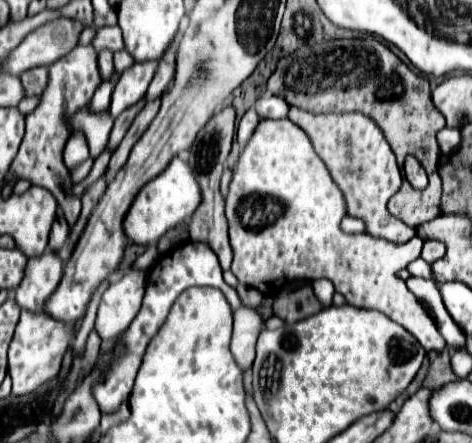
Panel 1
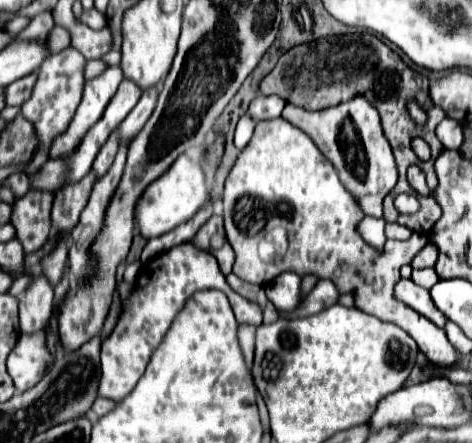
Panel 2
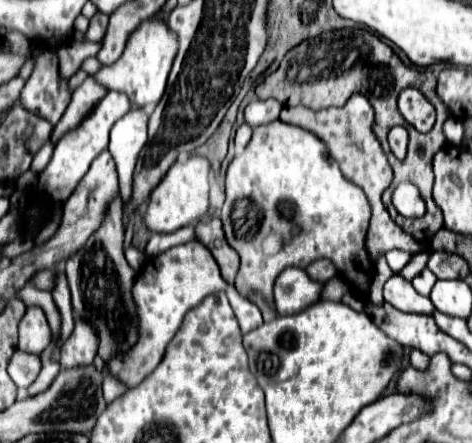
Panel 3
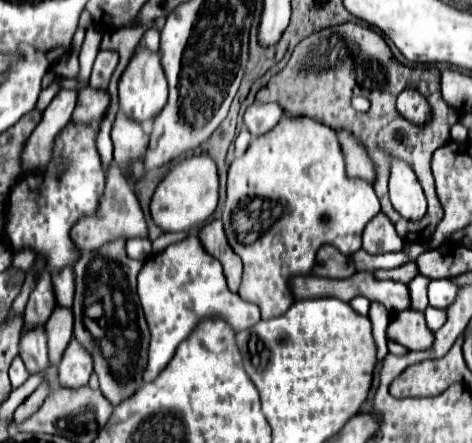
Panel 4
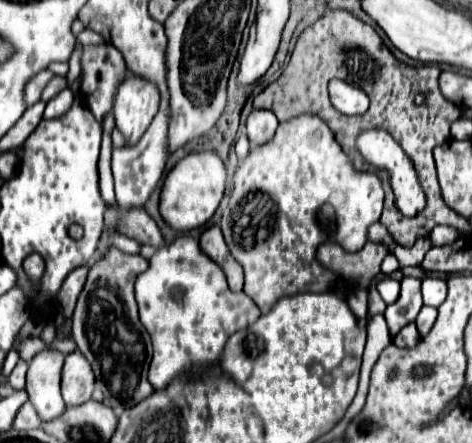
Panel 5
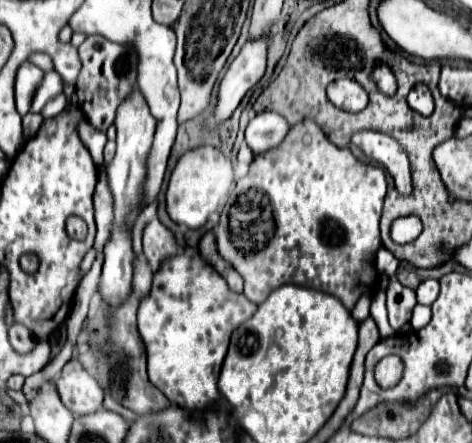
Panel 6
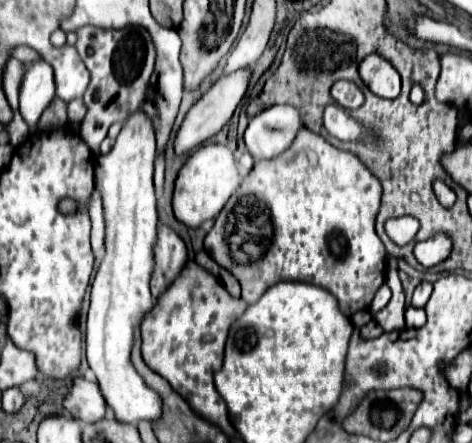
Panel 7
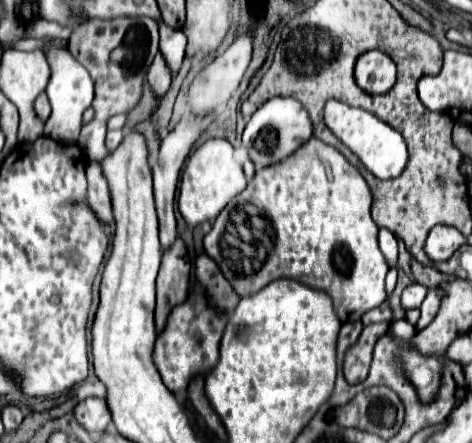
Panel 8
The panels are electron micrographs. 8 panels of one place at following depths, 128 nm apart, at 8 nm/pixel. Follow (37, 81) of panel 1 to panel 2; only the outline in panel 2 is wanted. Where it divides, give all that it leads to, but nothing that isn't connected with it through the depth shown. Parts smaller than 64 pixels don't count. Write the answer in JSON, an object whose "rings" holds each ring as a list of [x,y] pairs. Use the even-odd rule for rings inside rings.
{"rings":[[[36,72],[12,82],[6,88],[6,104],[8,106],[20,106],[24,100],[28,100],[28,96],[32,96],[34,84],[36,84]]]}

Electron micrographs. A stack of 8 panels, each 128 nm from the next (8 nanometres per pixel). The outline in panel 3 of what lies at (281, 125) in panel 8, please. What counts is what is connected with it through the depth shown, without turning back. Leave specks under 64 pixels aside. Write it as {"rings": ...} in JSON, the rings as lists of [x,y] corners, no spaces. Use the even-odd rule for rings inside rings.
{"rings":[[[268,98],[264,102],[262,100],[254,100],[254,102],[250,102],[246,106],[244,116],[246,116],[246,122],[252,128],[256,128],[260,124],[268,124],[268,122],[276,120],[278,114],[280,114],[280,110],[282,110],[282,104],[278,100],[274,100],[274,98]]]}

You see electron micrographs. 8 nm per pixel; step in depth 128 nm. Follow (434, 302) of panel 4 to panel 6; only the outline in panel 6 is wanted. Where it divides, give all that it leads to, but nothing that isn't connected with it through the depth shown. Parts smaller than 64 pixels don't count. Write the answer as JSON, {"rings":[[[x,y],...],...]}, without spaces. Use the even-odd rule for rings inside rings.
{"rings":[[[428,278],[424,280],[418,288],[416,288],[416,294],[418,294],[418,304],[432,304],[436,300],[436,296],[440,294],[440,284],[438,280],[434,278]]]}

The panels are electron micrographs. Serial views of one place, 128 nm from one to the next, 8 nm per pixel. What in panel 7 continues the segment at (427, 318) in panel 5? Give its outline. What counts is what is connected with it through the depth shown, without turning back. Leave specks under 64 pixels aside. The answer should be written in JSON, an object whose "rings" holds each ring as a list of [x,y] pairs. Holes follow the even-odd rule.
{"rings":[[[410,306],[410,308],[406,310],[406,326],[408,326],[408,328],[420,328],[420,326],[424,326],[424,322],[426,322],[426,312],[424,312],[424,308],[414,308],[414,306]]]}

